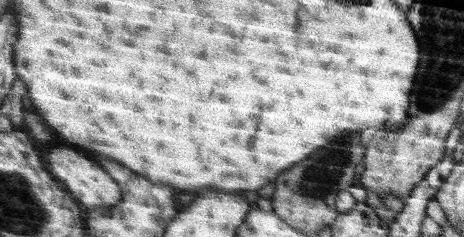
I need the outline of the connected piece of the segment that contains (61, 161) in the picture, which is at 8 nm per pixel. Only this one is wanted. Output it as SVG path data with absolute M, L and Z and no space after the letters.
M60 145L56 146L56 150L48 150L47 153L49 166L52 167L52 172L56 173L56 178L60 179L69 188L69 191L88 208L116 207L116 204L122 202L122 198L124 198L122 186L94 160L82 156L80 152L72 150L72 148L60 148Z

